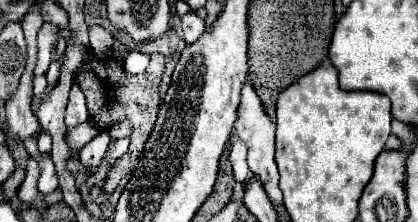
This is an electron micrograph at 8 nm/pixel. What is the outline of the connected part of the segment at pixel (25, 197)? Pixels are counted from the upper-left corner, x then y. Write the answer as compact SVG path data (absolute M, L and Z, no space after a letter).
M28 170L28 178L24 178L24 182L22 182L22 186L18 188L18 194L16 194L16 198L22 206L34 202L36 194L38 194L38 190L36 190L38 178L40 178L40 170Z

